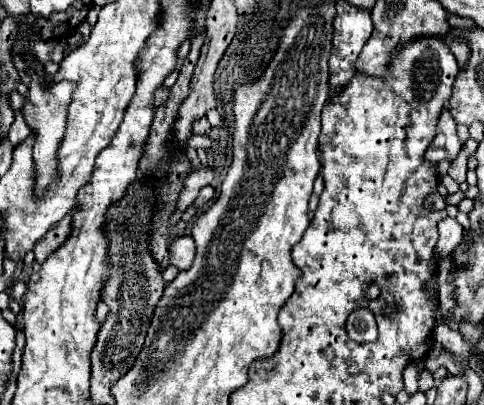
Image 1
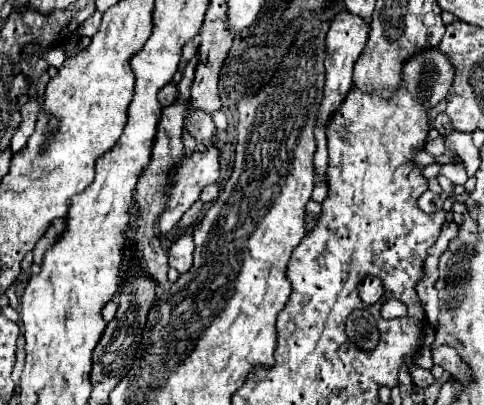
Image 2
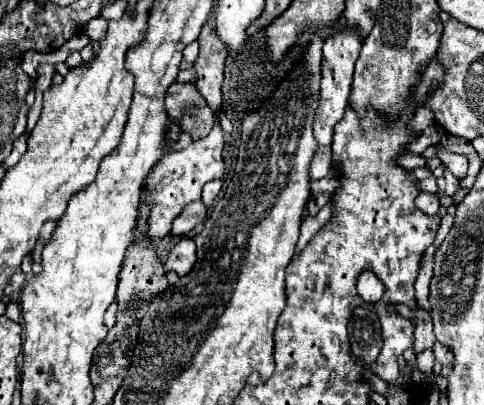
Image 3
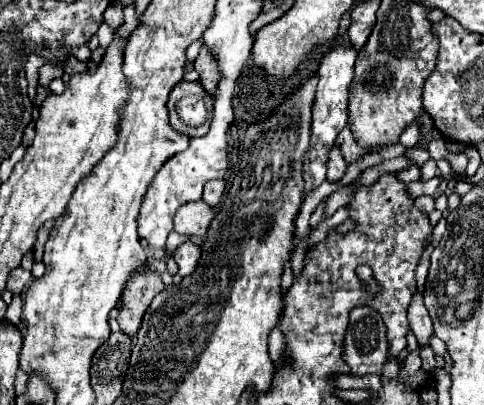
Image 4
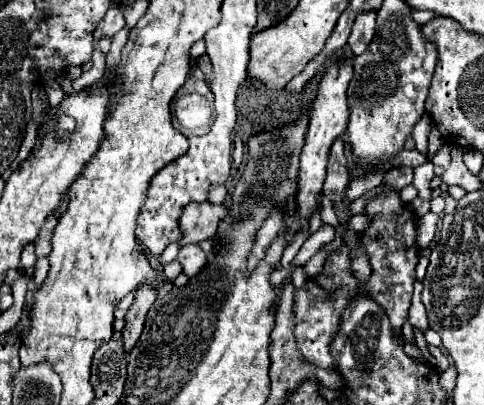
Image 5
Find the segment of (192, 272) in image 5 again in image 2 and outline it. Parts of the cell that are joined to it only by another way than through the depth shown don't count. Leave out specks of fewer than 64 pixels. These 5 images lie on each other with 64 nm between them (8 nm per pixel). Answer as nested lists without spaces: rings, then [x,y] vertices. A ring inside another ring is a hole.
[[[182,234],[168,250],[168,264],[176,268],[180,274],[184,274],[192,266],[192,254],[194,254],[194,240],[190,234]]]

